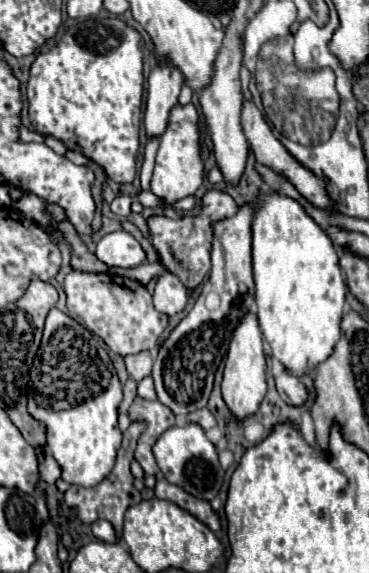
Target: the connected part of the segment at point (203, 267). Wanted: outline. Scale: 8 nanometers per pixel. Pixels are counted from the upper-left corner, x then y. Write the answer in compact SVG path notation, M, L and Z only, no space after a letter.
M154 216L148 220L150 230L164 230L164 238L172 238L172 252L176 252L176 272L186 286L188 294L194 292L198 284L202 284L204 276L210 272L210 242L212 228L206 218L200 216L184 216L180 220L170 220L166 216Z

